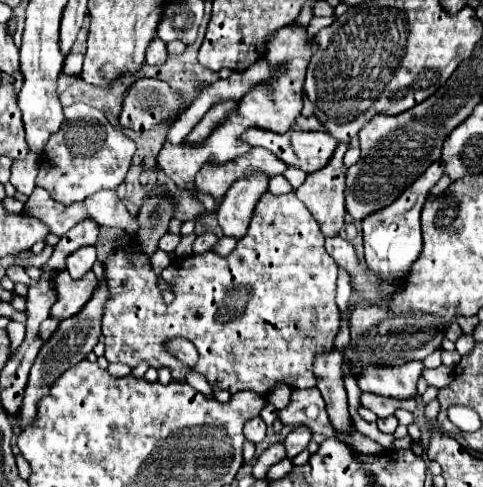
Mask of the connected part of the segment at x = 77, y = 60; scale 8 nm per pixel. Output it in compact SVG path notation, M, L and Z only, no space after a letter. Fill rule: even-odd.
M69 53L65 59L63 73L65 75L77 75L77 73L81 73L81 65L83 65L83 55L81 53Z

